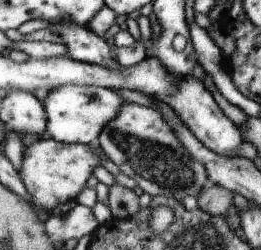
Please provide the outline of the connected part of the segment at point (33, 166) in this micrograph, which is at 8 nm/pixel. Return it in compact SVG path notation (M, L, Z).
M42 137L21 147L22 160L17 170L24 184L31 205L40 212L52 215L51 211L69 200L74 200L85 187L85 181L96 166L100 166L100 156L91 149L92 145L58 143L50 137Z

